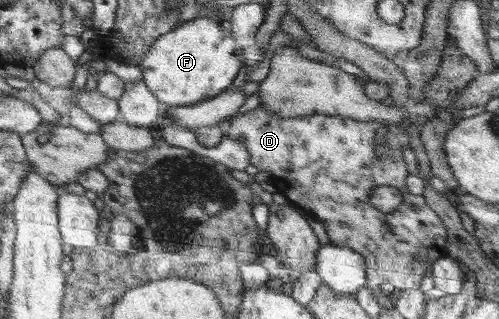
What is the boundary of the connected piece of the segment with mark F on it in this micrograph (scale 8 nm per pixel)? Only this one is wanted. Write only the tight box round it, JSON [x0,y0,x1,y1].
[139,19,243,106]

